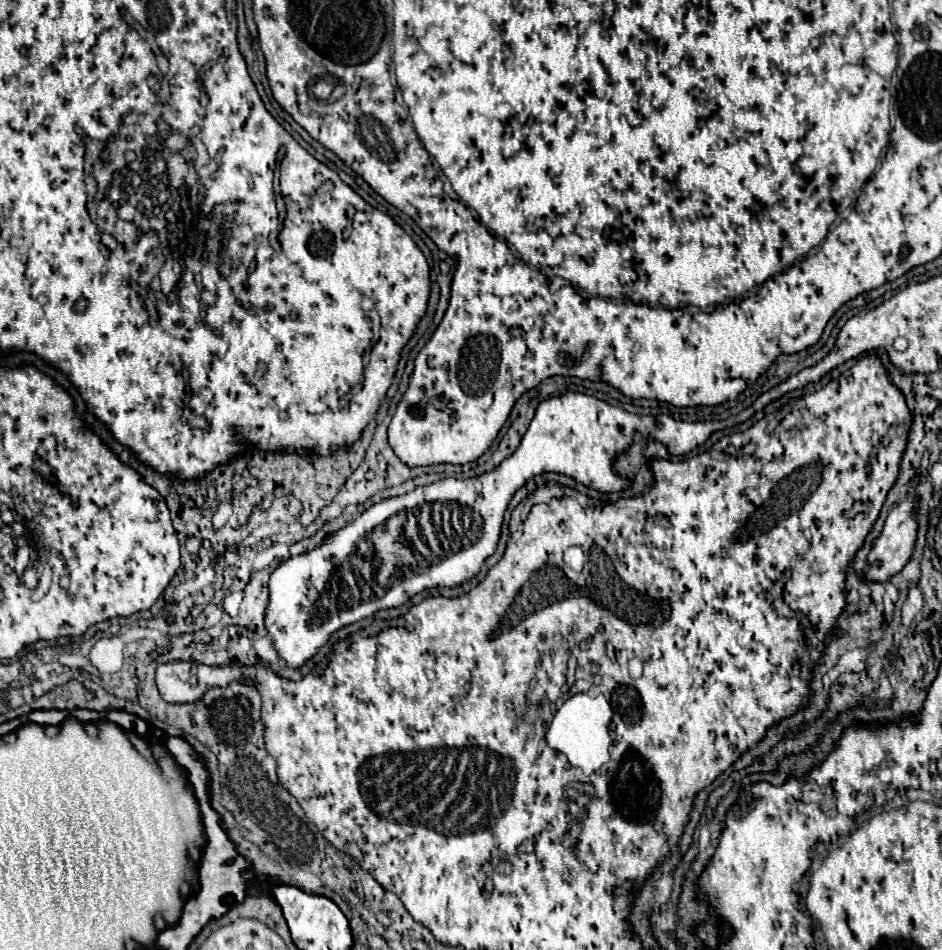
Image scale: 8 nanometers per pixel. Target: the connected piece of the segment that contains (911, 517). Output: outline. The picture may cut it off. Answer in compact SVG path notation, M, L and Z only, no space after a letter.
M909 494L901 504L897 504L887 520L885 526L879 534L879 538L873 542L873 548L867 554L867 568L865 568L865 578L871 582L887 582L891 576L895 576L911 558L911 550L917 538L917 520L915 520L915 502L917 496Z

